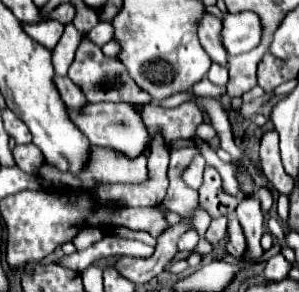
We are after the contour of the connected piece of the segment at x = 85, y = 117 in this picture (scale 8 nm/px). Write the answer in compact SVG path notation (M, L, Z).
M100 102L100 104L84 104L78 112L72 108L66 108L70 120L78 126L78 130L90 140L90 144L100 148L112 148L126 156L138 156L144 150L144 144L148 144L148 132L144 128L144 122L140 116L136 116L136 110L130 104L116 104L116 102Z

